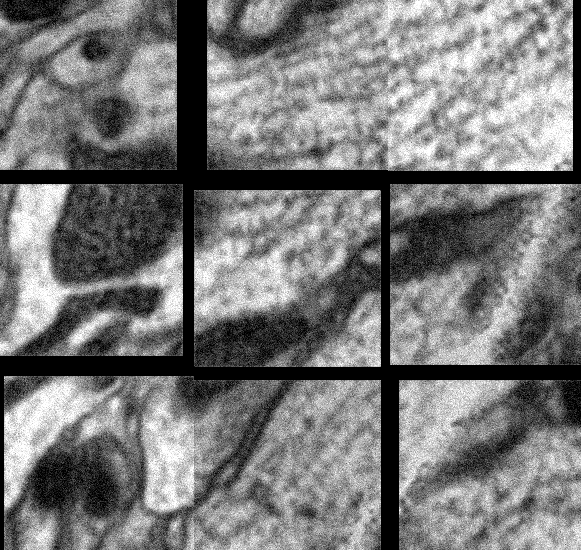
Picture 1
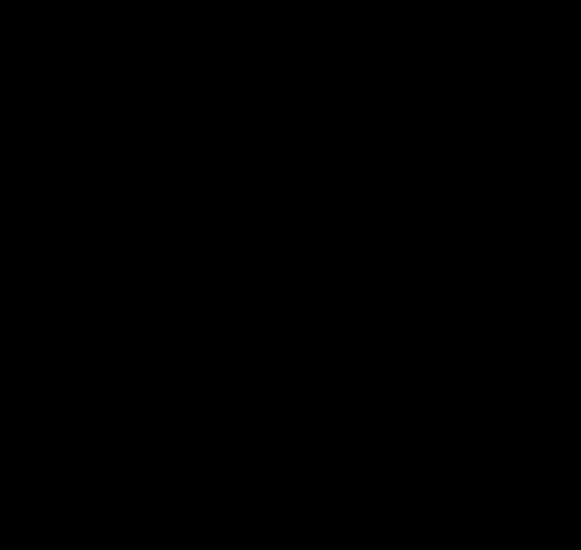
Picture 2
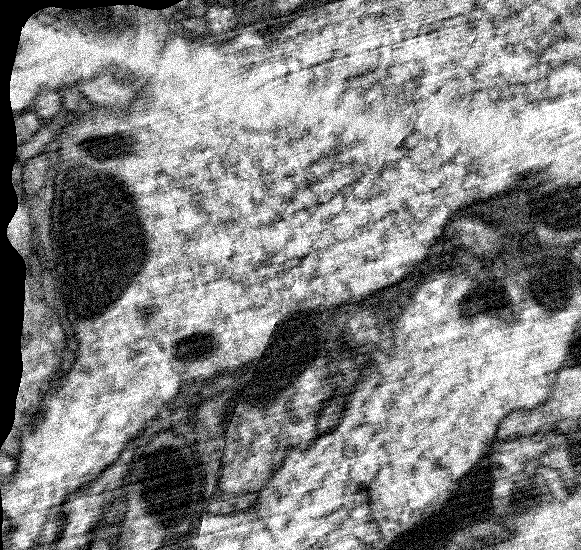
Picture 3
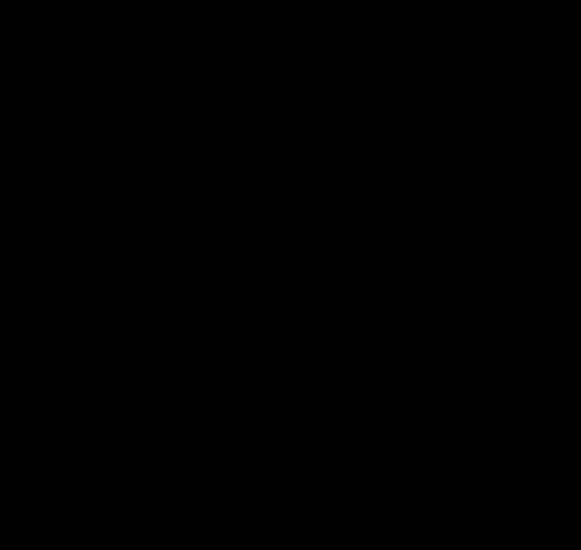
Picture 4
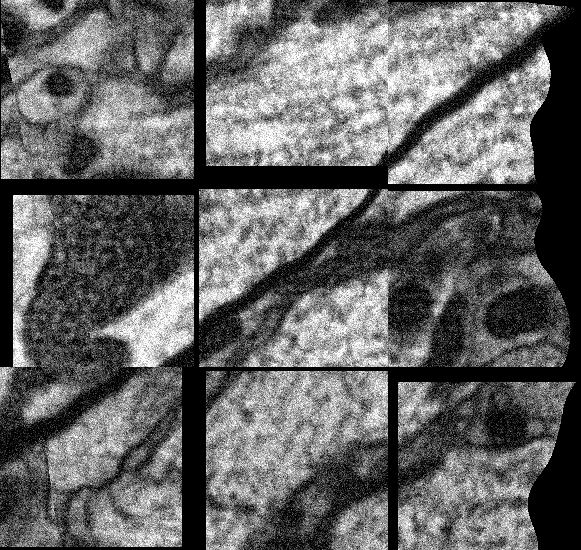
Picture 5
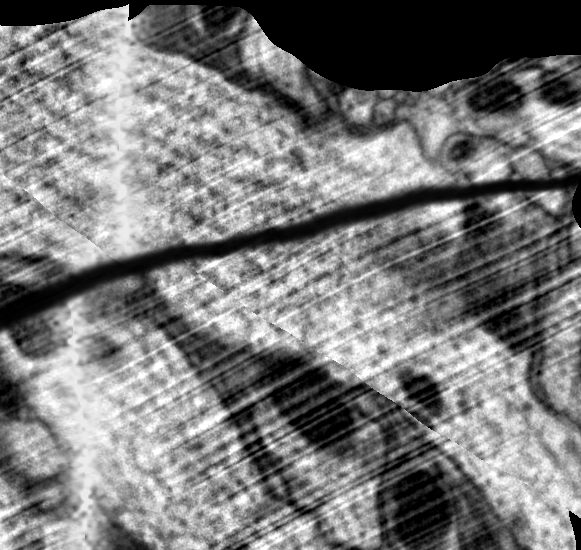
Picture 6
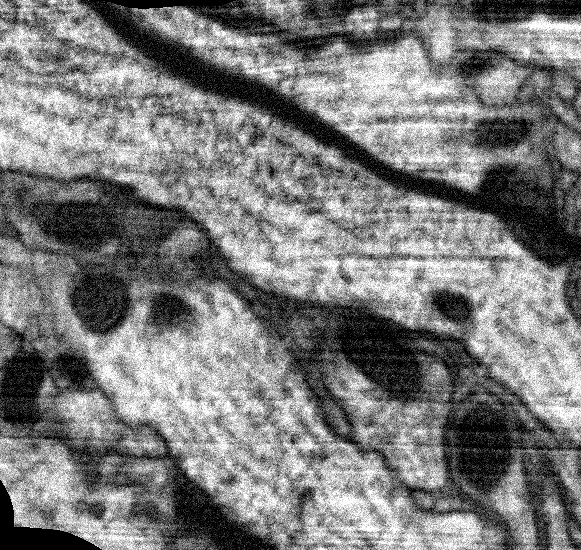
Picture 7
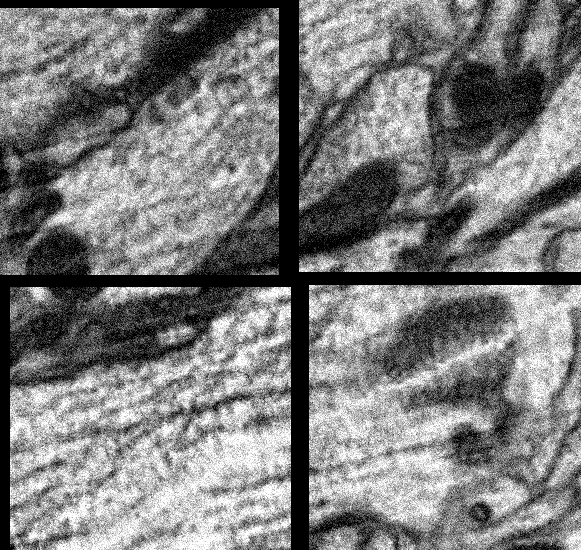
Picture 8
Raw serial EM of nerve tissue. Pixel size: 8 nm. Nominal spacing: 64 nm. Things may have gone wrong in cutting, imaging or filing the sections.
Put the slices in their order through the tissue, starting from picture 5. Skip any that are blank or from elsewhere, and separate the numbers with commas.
5, 1, 8, 6, 7, 3

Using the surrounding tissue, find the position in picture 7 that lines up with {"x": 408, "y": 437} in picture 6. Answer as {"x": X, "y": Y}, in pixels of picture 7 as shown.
{"x": 473, "y": 377}

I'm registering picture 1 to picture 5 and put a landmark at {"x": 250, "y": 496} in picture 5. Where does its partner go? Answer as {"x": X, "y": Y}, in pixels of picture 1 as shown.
{"x": 309, "y": 501}

